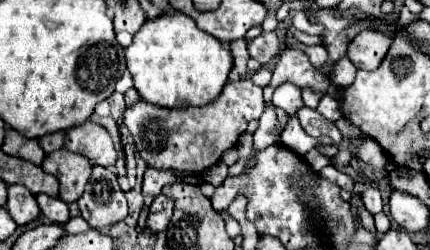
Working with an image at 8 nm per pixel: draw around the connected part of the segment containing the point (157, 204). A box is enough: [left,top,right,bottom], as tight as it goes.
[148,194,174,234]

